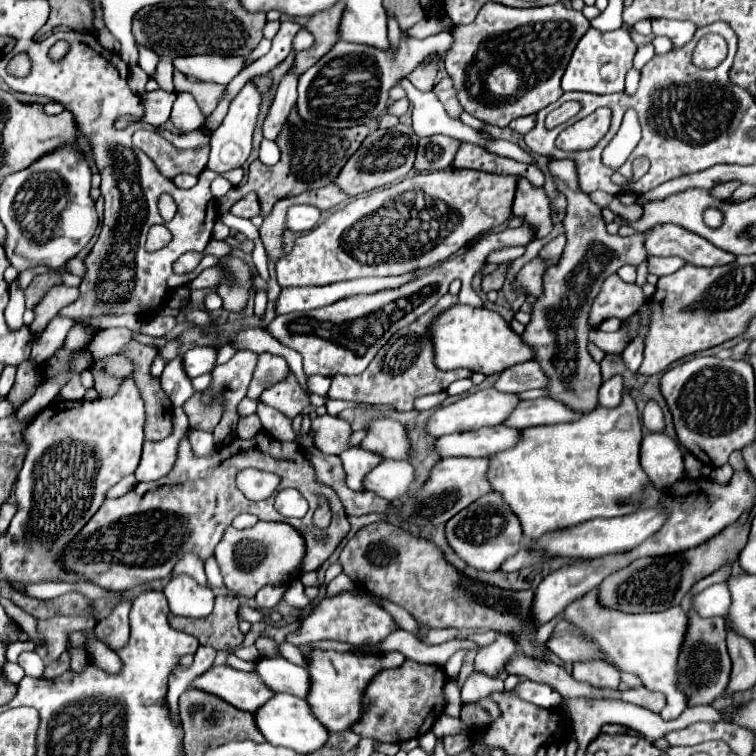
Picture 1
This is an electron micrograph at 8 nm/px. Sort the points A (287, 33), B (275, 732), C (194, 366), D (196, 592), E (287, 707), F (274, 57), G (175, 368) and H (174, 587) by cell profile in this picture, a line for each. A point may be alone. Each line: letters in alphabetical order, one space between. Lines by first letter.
A F
B E
C
D H
G

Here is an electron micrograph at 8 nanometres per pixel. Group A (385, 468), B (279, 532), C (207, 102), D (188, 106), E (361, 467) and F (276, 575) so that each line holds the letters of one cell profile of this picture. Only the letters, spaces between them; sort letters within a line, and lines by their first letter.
A
B F
C
D
E

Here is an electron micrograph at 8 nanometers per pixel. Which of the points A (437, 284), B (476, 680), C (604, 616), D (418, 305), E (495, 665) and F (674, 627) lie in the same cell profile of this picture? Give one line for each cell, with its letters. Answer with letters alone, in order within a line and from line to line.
A D
B
C F
E

